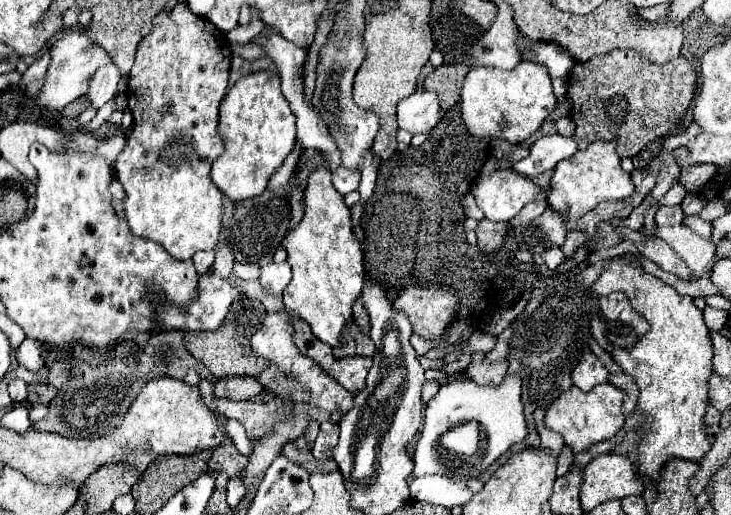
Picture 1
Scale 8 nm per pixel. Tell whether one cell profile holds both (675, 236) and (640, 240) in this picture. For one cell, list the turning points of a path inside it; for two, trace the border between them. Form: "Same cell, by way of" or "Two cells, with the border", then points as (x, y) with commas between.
Two cells, with the border (655, 236), (663, 239), (664, 242), (667, 242), (677, 252), (677, 255), (683, 259), (687, 267), (693, 272), (694, 278)

